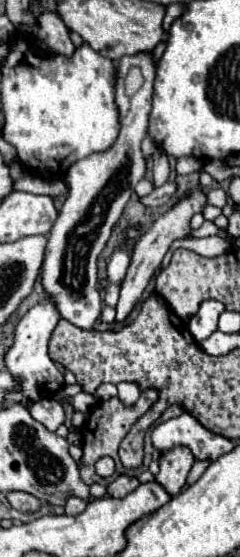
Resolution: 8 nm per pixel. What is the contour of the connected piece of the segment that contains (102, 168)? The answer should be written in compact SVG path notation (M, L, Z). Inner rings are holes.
M151 54L123 56L117 62L115 104L121 124L119 136L111 148L103 152L93 152L91 156L77 160L65 174L69 194L49 234L47 254L41 270L41 284L47 298L59 310L61 318L73 322L79 328L93 328L95 320L101 316L101 296L97 288L97 256L107 244L113 226L119 222L137 182L147 172L147 160L141 152L141 140L147 134L153 80L155 66ZM131 66L141 68L145 84L133 98L127 98L123 90L123 78Z

